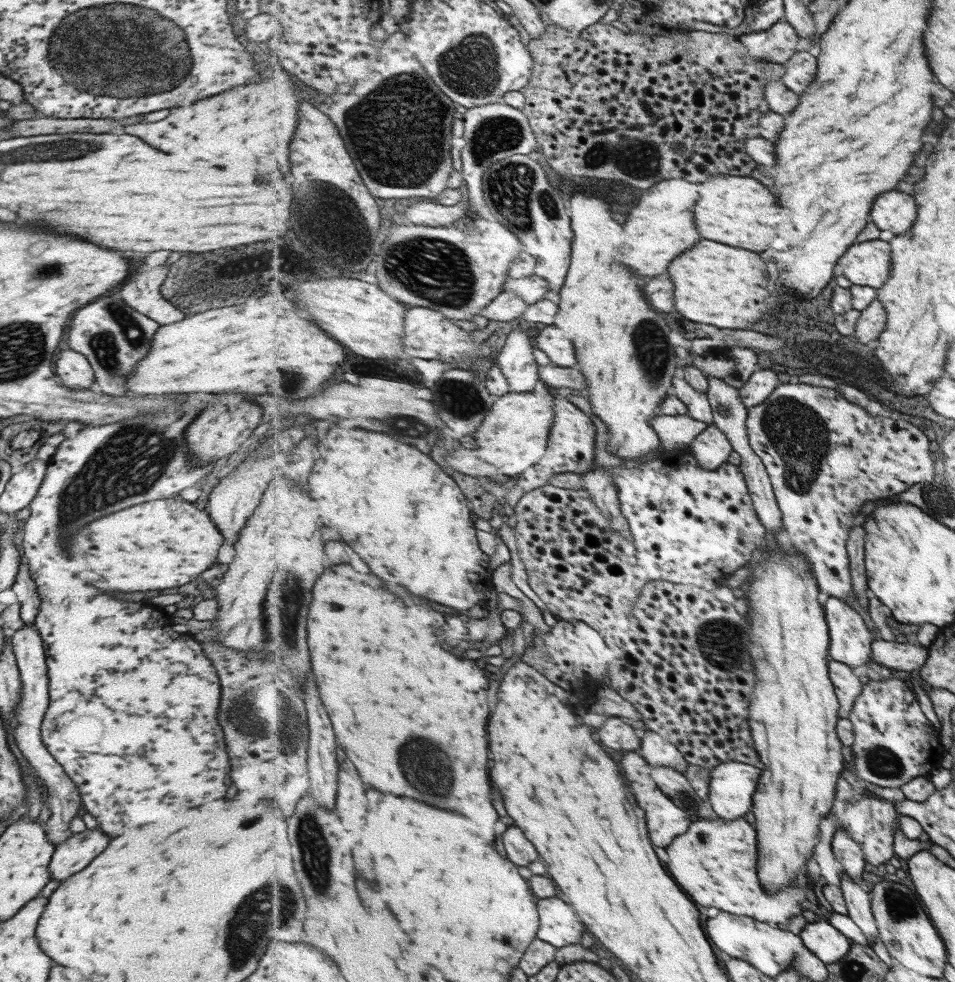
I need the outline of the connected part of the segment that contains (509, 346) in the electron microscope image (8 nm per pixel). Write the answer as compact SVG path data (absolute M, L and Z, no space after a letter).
M514 330L497 354L496 362L513 392L533 392L540 381L540 369L533 348L533 340L526 331Z

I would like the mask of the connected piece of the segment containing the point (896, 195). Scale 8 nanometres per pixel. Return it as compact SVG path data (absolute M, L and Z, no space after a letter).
M903 191L885 192L875 202L871 220L881 229L893 235L909 233L918 221L918 202Z

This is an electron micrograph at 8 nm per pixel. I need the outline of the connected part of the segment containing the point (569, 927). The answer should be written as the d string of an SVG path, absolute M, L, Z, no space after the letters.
M545 898L538 901L542 925L538 930L539 940L557 948L579 944L585 926L577 918L573 906L561 898Z

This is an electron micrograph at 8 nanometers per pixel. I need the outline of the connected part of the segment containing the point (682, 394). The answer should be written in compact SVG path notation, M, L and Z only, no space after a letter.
M675 378L672 392L688 406L688 415L693 419L707 422L707 425L713 425L713 407L705 392L695 390L684 378Z

